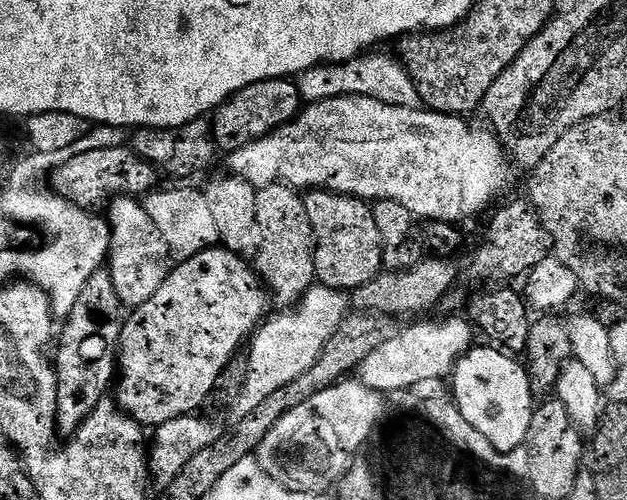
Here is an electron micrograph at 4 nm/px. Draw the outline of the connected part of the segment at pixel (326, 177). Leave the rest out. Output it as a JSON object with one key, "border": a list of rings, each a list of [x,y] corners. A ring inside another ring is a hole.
{"border":[[[339,97],[327,98],[324,101],[316,101],[308,104],[306,108],[300,112],[295,120],[290,121],[288,125],[282,125],[276,129],[274,133],[268,137],[257,139],[253,143],[249,143],[245,147],[234,150],[230,154],[231,169],[230,172],[236,177],[249,182],[249,184],[262,187],[264,185],[273,185],[282,183],[290,185],[296,191],[330,191],[333,193],[341,193],[349,197],[358,197],[366,199],[368,202],[375,201],[396,201],[396,206],[402,207],[410,216],[416,219],[424,217],[427,223],[456,223],[455,221],[463,221],[466,217],[475,217],[503,188],[507,185],[507,169],[504,166],[505,151],[499,144],[498,138],[494,132],[488,131],[486,128],[474,129],[470,125],[470,120],[464,119],[459,115],[450,113],[436,113],[428,111],[426,108],[406,109],[403,105],[393,105],[388,102],[377,102],[374,98],[367,97]]]}

